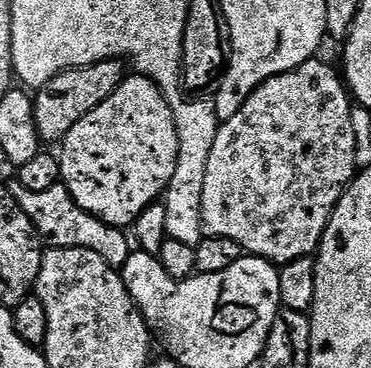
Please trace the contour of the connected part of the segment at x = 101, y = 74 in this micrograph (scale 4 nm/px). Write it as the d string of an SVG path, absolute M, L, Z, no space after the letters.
M102 59L87 67L71 67L68 71L52 76L43 87L37 88L33 101L39 140L43 144L57 144L65 139L76 121L84 118L122 84L124 70L121 66L123 64L117 59Z

